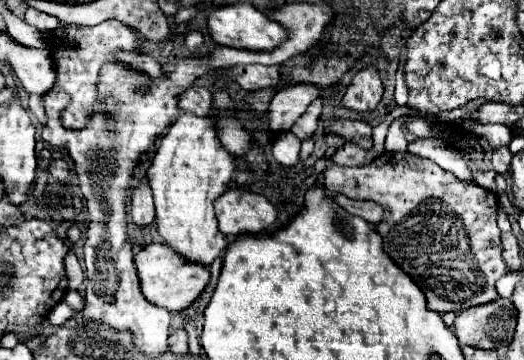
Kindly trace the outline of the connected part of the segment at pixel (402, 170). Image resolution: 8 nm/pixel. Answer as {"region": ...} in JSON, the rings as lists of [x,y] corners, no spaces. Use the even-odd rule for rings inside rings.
{"region":[[[387,152],[359,168],[333,164],[323,174],[323,184],[329,192],[353,200],[371,200],[385,210],[381,224],[375,226],[383,238],[383,250],[417,282],[427,298],[429,310],[459,314],[465,308],[499,298],[495,282],[507,274],[507,266],[501,258],[501,230],[497,226],[499,200],[493,192],[473,182],[461,182],[435,162],[409,152]],[[463,286],[477,286],[479,290],[461,290]]]}

